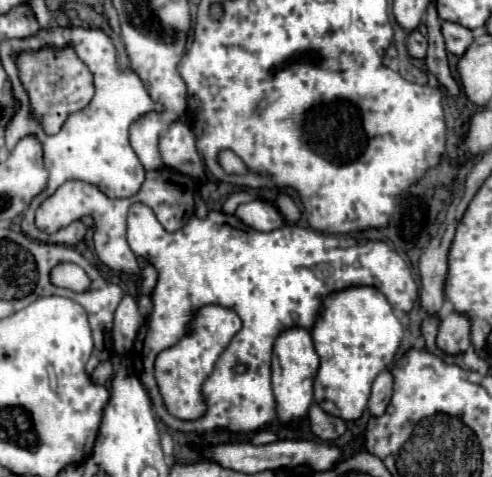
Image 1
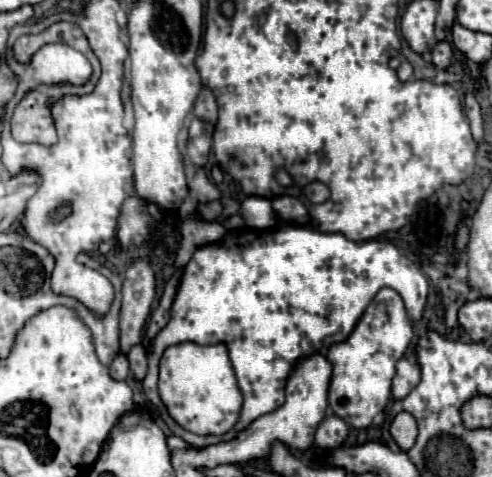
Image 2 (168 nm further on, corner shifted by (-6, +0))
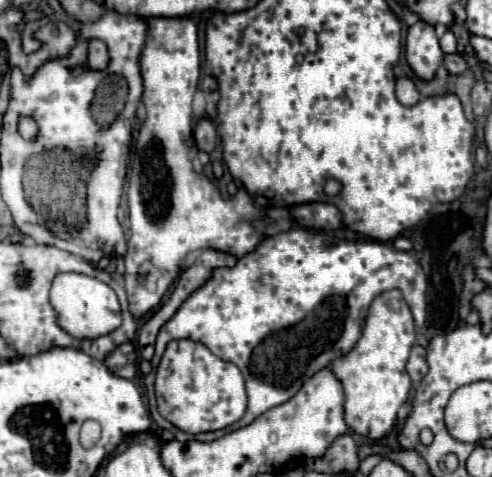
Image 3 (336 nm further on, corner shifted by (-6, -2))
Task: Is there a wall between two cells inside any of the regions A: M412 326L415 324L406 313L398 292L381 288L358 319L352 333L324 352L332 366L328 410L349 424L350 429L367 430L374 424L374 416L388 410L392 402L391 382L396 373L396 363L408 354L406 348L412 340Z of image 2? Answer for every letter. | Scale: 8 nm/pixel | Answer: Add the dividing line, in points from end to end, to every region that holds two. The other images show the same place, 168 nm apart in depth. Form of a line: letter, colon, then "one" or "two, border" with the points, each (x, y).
A: one

